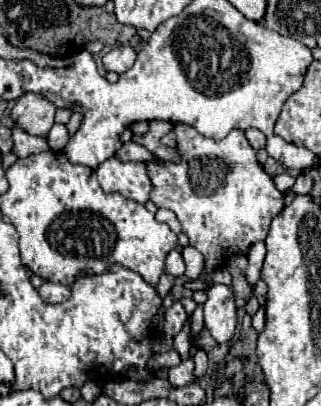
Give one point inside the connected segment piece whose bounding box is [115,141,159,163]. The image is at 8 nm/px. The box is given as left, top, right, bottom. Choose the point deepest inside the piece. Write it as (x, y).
(130, 151)

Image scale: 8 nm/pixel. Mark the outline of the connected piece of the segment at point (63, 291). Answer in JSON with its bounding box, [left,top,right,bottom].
[39,281,71,303]

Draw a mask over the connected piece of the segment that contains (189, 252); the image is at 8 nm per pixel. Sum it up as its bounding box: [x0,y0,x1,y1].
[183,245,205,279]

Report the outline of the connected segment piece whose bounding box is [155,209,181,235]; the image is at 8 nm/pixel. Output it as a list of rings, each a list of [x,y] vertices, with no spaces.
[[[159,209],[159,211],[155,213],[155,217],[157,217],[159,221],[163,221],[163,223],[167,223],[175,235],[179,235],[179,233],[181,233],[179,219],[177,219],[177,215],[175,215],[171,209]]]

